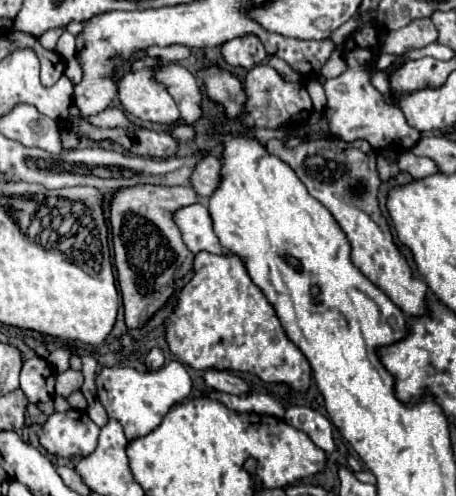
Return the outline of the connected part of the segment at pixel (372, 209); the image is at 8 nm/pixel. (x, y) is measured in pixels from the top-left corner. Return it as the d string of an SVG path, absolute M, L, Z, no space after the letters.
M274 138L266 144L266 150L268 154L286 162L304 182L308 194L320 200L332 212L350 240L352 262L364 272L364 276L368 276L380 290L384 290L390 300L400 310L404 310L406 316L418 318L428 314L428 286L424 280L412 274L404 254L394 242L390 224L378 206L380 178L376 172L376 150L372 150L364 140L344 142L338 138L308 140L296 148L286 148L280 140Z

